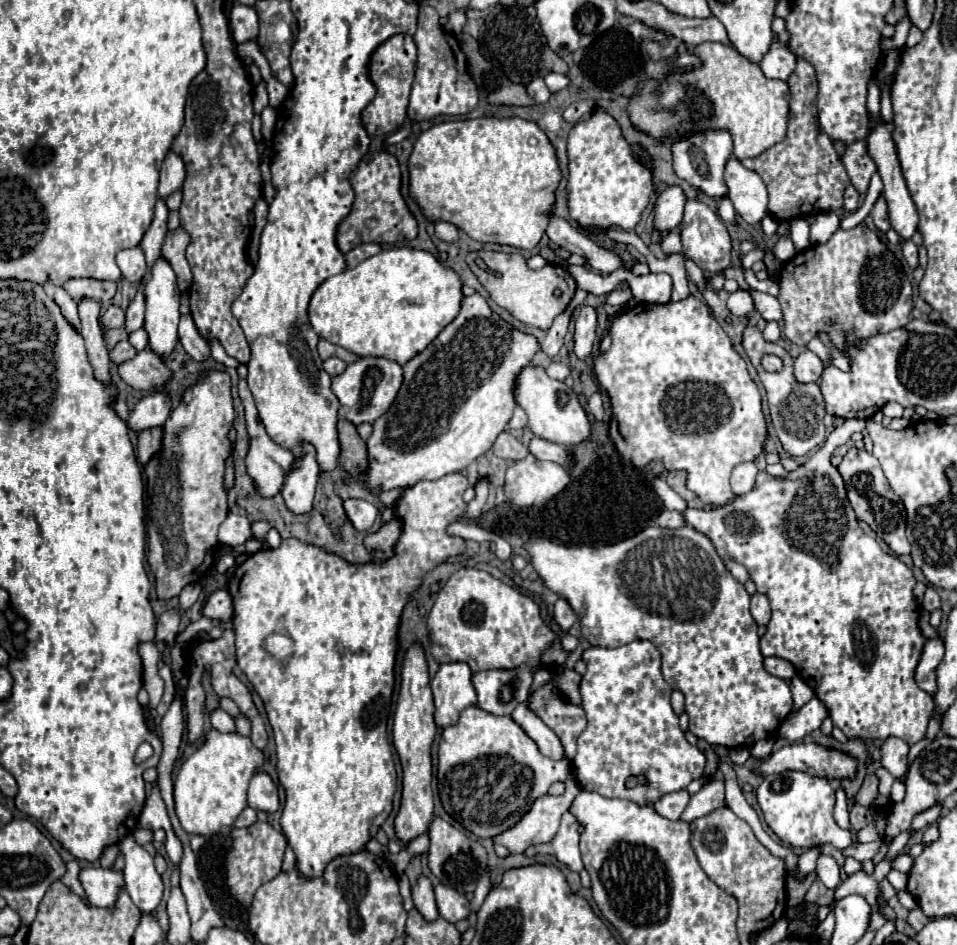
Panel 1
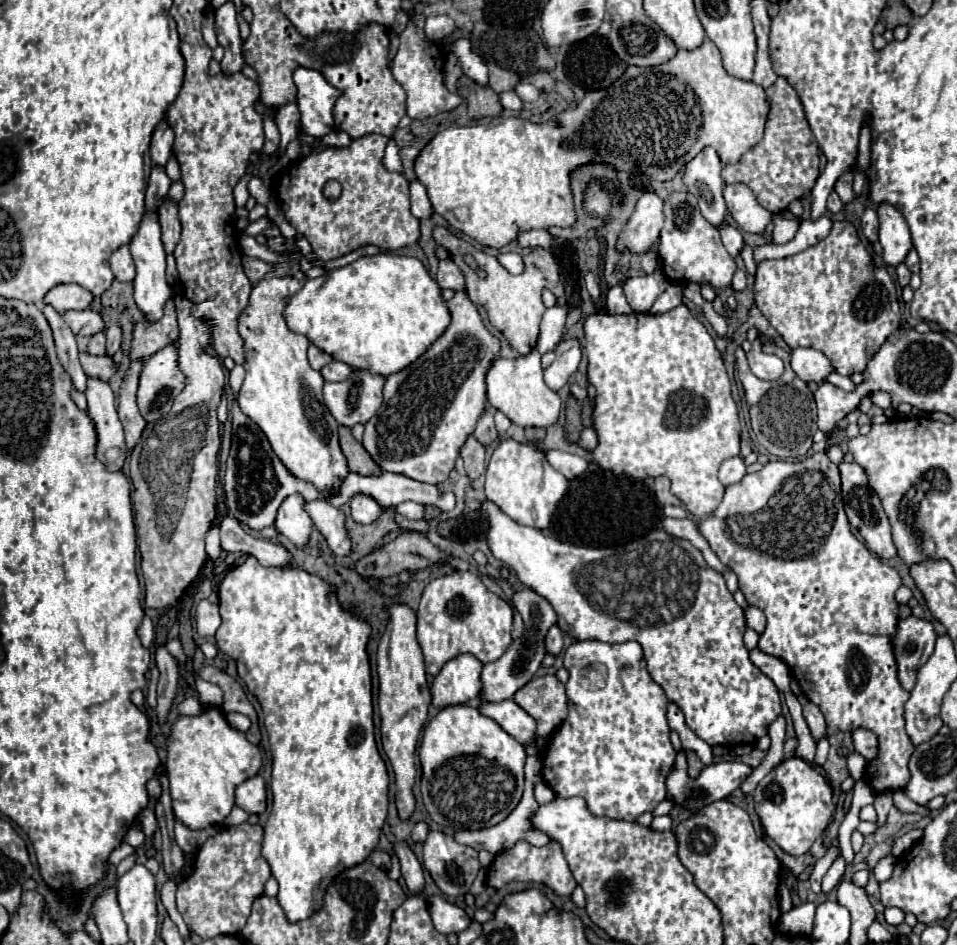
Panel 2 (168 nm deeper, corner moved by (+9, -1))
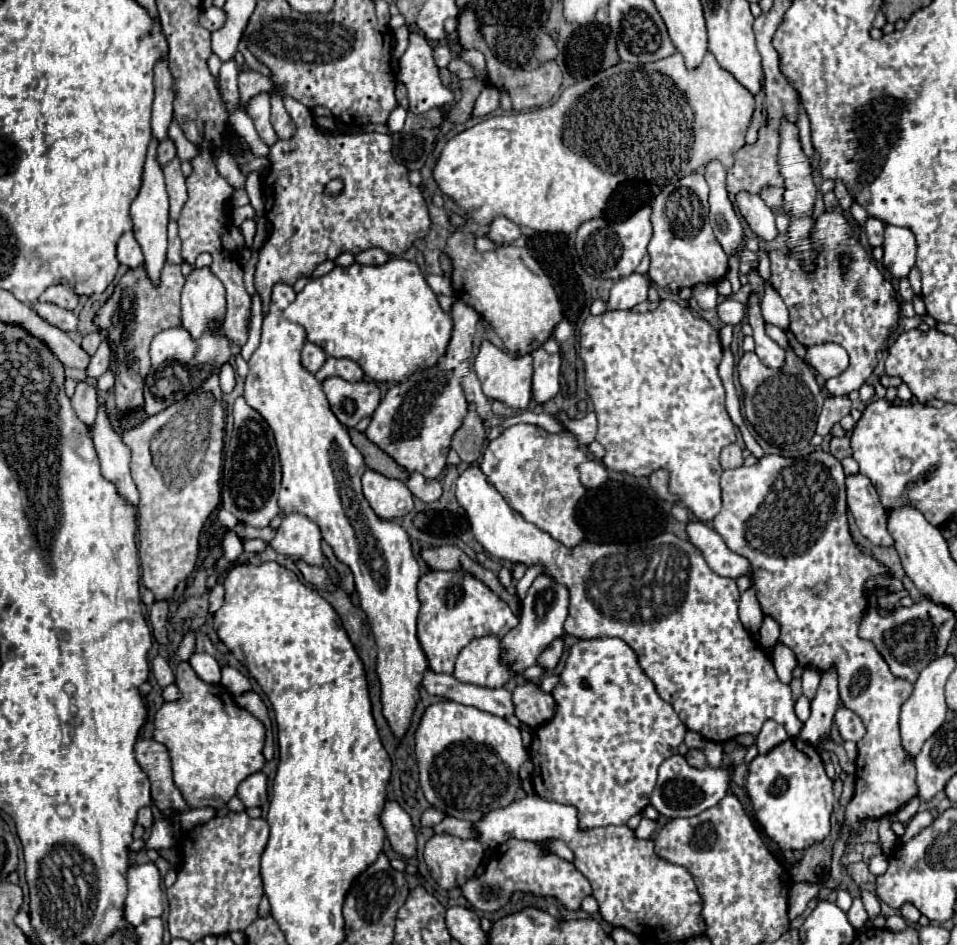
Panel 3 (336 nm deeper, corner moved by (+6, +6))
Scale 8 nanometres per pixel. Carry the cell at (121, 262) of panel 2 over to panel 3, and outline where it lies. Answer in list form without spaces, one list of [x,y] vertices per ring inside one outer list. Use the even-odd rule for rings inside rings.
[[[126,231],[126,233],[120,237],[120,241],[118,241],[118,261],[120,261],[122,265],[126,265],[126,267],[132,267],[132,269],[138,267],[138,265],[142,265],[142,261],[144,261],[142,249],[140,249],[140,245],[136,243],[132,231]]]

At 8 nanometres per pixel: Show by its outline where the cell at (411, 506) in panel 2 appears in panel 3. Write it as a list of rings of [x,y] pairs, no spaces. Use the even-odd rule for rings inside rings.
[[[366,471],[362,477],[364,497],[382,519],[396,519],[412,511],[414,501],[406,483],[388,479],[378,471]]]

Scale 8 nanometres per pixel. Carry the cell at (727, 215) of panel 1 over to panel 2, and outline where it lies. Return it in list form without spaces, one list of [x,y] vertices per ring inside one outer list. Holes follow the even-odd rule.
[[[723,222],[723,224],[721,224],[721,238],[723,238],[723,244],[725,244],[725,248],[727,248],[727,252],[729,252],[731,256],[737,256],[737,254],[741,252],[741,248],[743,248],[743,238],[741,238],[739,230],[733,228],[729,222]]]

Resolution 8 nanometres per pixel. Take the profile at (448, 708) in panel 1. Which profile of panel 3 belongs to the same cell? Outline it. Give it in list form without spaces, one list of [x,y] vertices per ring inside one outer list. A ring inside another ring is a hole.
[[[486,635],[470,641],[458,655],[454,675],[464,683],[474,683],[482,687],[502,687],[516,673],[508,663],[502,661],[502,639],[498,635]]]

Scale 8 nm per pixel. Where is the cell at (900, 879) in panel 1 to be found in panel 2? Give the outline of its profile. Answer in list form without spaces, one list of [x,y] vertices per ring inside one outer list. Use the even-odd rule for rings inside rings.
[[[885,856],[875,868],[873,868],[873,874],[879,882],[885,882],[891,878],[893,874],[893,868],[895,868],[895,856]]]

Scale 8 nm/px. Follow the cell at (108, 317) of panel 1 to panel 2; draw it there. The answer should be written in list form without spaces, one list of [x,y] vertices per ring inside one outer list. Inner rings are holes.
[[[91,308],[67,312],[67,314],[63,314],[63,318],[67,318],[67,324],[79,336],[93,336],[93,334],[105,330],[105,322],[103,322],[101,314],[97,310],[91,310]]]

